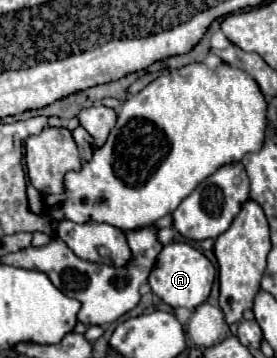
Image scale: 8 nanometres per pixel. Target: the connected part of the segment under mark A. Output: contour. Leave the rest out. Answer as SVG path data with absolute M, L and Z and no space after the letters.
M171 242L167 246L163 246L163 250L157 256L155 266L149 272L147 282L151 284L153 294L157 294L167 306L177 308L189 308L195 310L199 304L203 304L211 292L215 280L215 268L213 264L205 258L203 252L199 252L195 246L187 244L187 242Z

